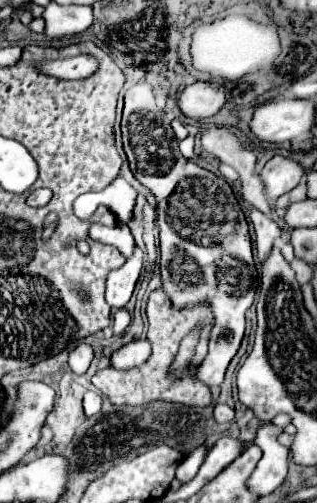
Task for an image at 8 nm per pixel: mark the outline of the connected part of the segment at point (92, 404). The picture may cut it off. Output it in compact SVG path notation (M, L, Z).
M92 391L86 392L83 398L83 409L87 417L101 412L102 397Z

